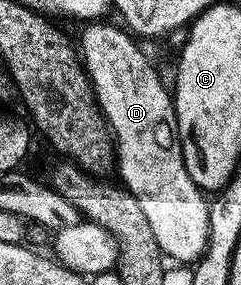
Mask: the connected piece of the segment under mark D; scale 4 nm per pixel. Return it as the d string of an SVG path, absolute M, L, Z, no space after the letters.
M93 20L89 21L87 25L85 25L83 28L85 28L84 31L80 34L80 42L78 41L78 53L80 55L80 61L84 64L84 71L88 74L88 79L92 81L92 91L96 93L96 102L98 105L100 105L100 110L104 114L104 120L108 124L108 129L111 130L112 136L114 139L114 158L115 161L118 163L118 170L120 166L120 178L119 181L122 183L124 189L129 190L131 194L133 194L136 199L138 200L138 204L140 207L142 207L142 213L146 216L146 220L150 220L150 228L154 231L154 240L158 240L158 244L160 245L160 253L161 255L167 256L169 259L172 257L171 260L173 263L176 264L195 264L199 262L200 257L204 254L204 249L206 248L208 244L208 203L209 199L205 197L205 195L202 193L199 186L196 185L196 181L192 179L190 176L190 172L186 172L186 164L184 163L184 157L182 156L182 148L180 147L180 135L176 133L176 103L174 101L173 95L170 93L169 87L168 90L166 87L164 87L164 82L162 79L160 79L160 74L158 71L155 70L154 67L152 67L152 62L150 59L147 58L146 55L144 55L144 50L142 47L139 46L141 43L137 41L135 37L127 29L121 28L119 25L111 26L110 23L106 22L108 20Z

